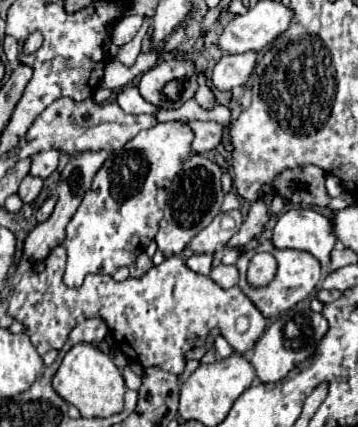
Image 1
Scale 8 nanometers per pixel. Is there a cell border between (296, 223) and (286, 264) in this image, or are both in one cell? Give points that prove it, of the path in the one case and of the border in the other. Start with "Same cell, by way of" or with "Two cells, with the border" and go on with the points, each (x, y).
Two cells, with the border (272, 240), (273, 245), (277, 249), (298, 249), (299, 251), (311, 253), (313, 257), (319, 260), (324, 274)

